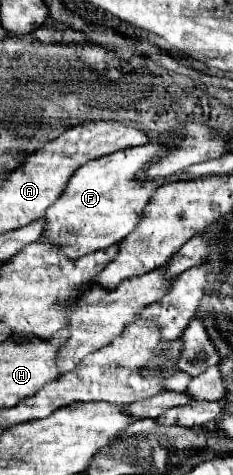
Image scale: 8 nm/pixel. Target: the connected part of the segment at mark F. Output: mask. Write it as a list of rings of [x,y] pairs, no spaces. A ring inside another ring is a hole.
[[[146,143],[140,147],[116,151],[108,157],[100,157],[78,169],[70,177],[60,201],[48,209],[44,217],[46,231],[42,237],[58,243],[72,259],[122,241],[144,219],[144,209],[158,191],[158,183],[144,177],[144,169],[158,157],[166,155],[170,149],[172,145]]]

